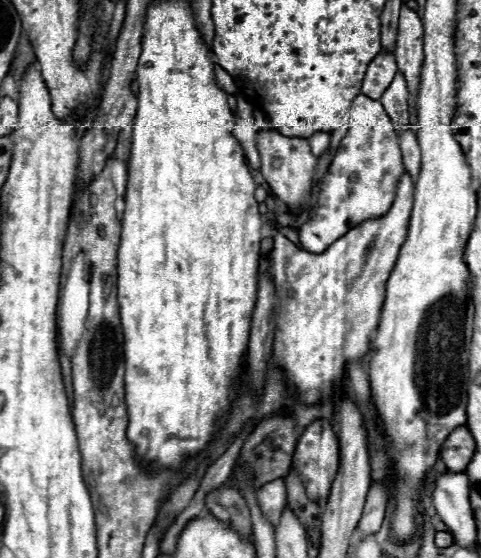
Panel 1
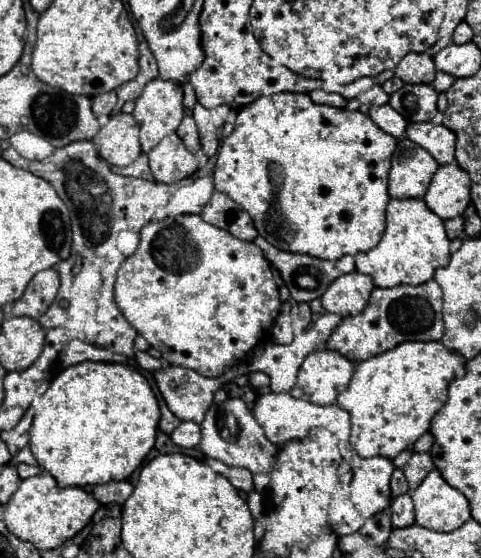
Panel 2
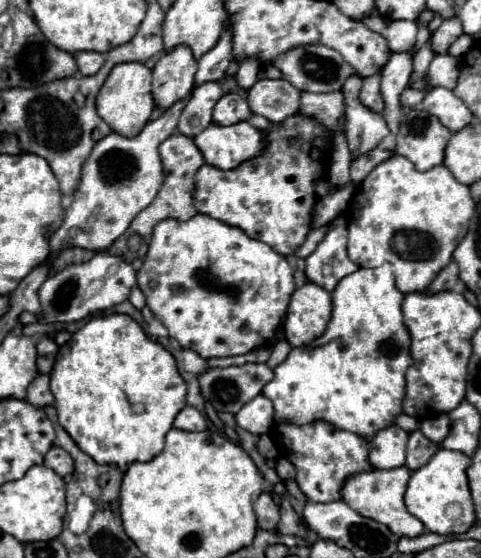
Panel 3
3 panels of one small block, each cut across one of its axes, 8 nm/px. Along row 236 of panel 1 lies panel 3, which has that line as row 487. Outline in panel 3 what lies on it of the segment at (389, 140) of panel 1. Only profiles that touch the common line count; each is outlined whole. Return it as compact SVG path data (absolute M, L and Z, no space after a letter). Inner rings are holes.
M312 422L306 426L278 424L276 430L278 430L278 440L282 444L284 456L294 464L298 472L296 474L298 486L312 502L340 500L340 488L348 476L364 470L372 470L368 462L370 444L358 434L338 430L326 422Z

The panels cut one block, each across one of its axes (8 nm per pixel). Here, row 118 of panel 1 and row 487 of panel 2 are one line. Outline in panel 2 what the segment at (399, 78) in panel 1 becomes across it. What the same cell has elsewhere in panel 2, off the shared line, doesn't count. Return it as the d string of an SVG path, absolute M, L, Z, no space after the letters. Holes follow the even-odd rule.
M396 468L394 474L392 474L390 490L392 490L392 496L398 496L398 494L404 494L404 492L410 490L410 488L408 488L408 482L406 482L406 478L404 478L404 474L402 474L400 468Z

